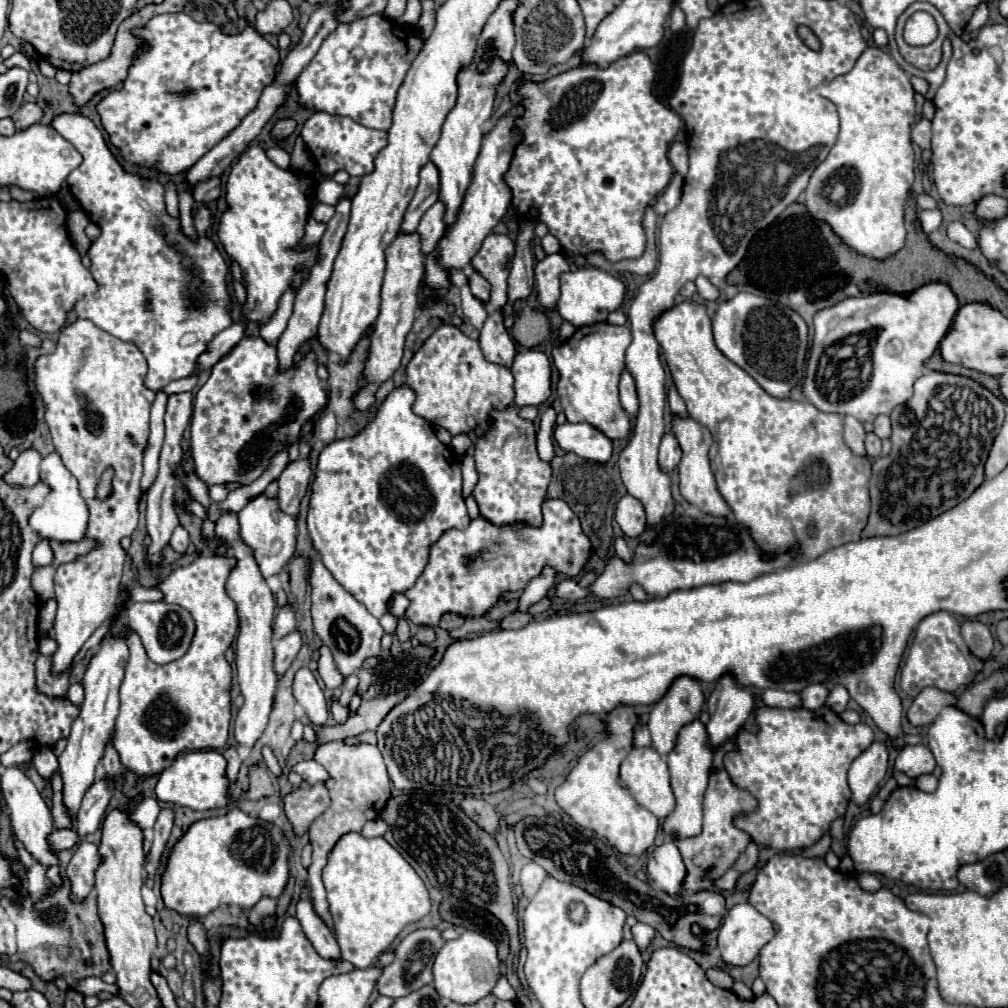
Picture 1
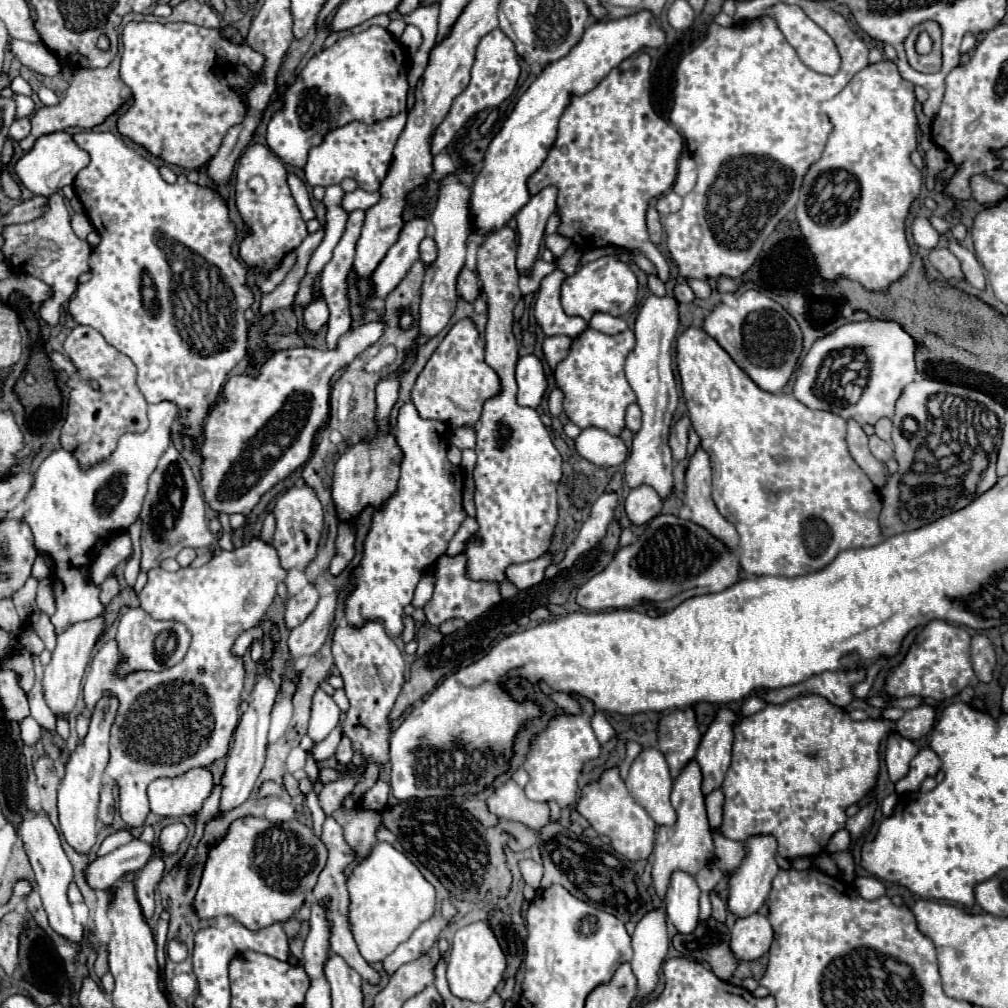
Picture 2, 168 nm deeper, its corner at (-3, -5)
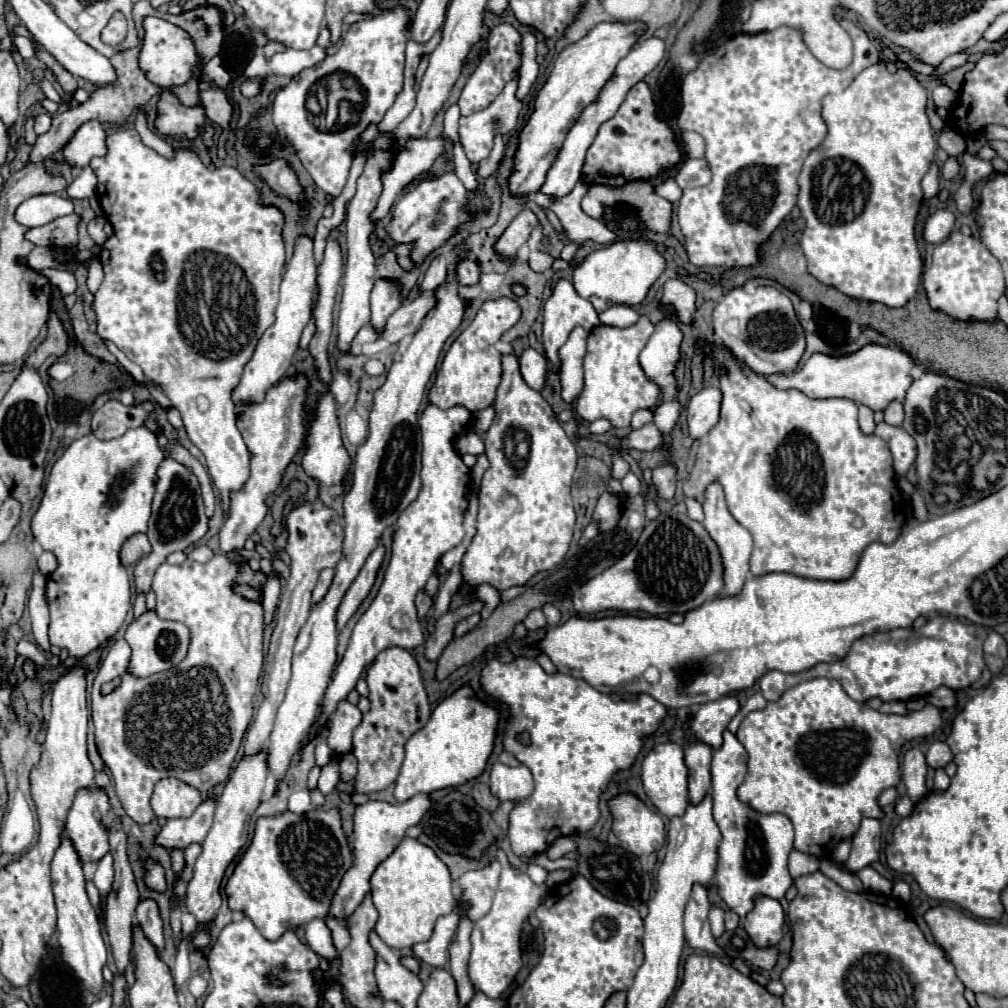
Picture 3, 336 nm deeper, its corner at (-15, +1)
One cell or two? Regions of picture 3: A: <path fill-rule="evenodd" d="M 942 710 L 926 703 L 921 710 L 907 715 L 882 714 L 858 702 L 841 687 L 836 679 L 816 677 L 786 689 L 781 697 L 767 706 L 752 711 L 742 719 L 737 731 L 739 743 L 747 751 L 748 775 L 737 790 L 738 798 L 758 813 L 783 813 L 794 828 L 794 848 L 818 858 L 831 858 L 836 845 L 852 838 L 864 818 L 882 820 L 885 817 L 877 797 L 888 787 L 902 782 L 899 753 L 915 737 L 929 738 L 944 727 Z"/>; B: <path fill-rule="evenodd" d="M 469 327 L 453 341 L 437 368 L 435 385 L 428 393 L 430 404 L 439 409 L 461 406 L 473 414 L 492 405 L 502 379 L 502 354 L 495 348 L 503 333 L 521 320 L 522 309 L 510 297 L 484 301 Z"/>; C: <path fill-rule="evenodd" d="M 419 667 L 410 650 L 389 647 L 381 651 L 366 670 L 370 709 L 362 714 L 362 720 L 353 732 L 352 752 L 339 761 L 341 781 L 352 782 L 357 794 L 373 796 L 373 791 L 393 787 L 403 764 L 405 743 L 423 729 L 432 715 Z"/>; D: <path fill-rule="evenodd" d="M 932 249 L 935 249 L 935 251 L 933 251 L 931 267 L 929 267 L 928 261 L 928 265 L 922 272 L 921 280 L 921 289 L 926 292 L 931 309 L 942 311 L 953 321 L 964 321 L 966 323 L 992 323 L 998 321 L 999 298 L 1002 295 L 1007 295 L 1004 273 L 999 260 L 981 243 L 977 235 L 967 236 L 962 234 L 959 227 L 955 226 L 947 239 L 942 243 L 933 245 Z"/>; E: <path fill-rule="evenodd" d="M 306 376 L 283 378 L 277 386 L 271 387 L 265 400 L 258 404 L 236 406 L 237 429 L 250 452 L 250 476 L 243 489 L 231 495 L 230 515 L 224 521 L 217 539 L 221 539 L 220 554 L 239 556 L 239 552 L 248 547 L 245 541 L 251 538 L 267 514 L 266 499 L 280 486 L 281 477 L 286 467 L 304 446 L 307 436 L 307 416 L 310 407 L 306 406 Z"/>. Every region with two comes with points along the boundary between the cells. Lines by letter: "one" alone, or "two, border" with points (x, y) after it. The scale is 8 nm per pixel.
A: one
B: one
C: two, border (352, 752), (357, 762), (357, 770), (353, 782)
D: one
E: one

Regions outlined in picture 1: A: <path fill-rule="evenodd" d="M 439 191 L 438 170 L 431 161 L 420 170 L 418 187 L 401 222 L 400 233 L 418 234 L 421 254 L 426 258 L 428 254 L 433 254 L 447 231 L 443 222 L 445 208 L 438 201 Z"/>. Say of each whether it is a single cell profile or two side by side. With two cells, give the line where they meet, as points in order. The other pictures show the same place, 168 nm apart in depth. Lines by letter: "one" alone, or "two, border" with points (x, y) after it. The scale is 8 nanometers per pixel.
A: two, border (437, 201), (420, 218), (415, 229), (416, 232)

